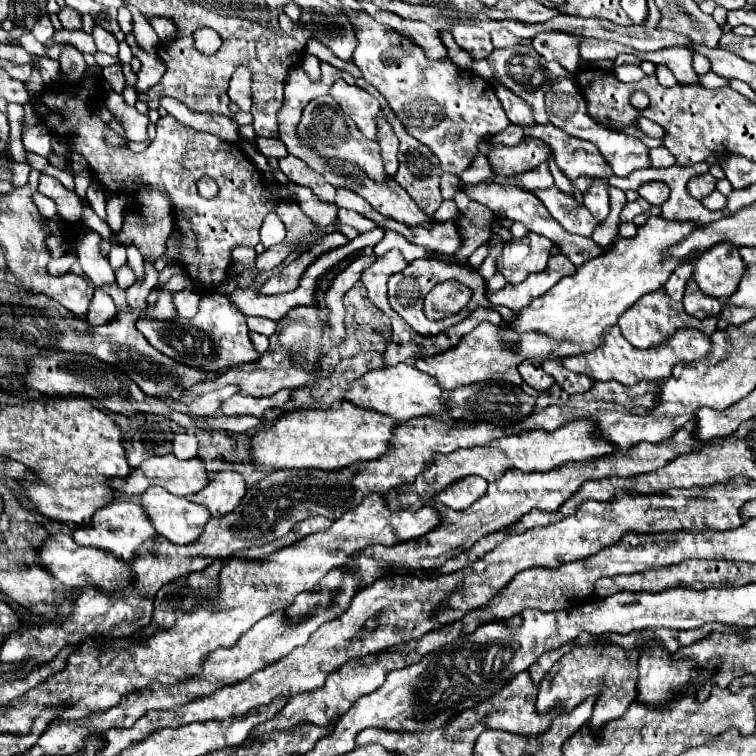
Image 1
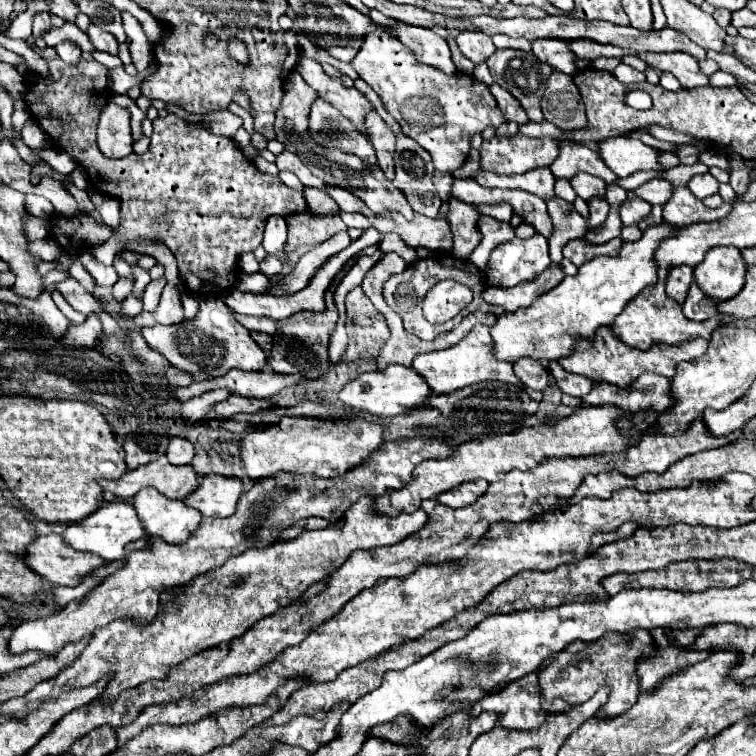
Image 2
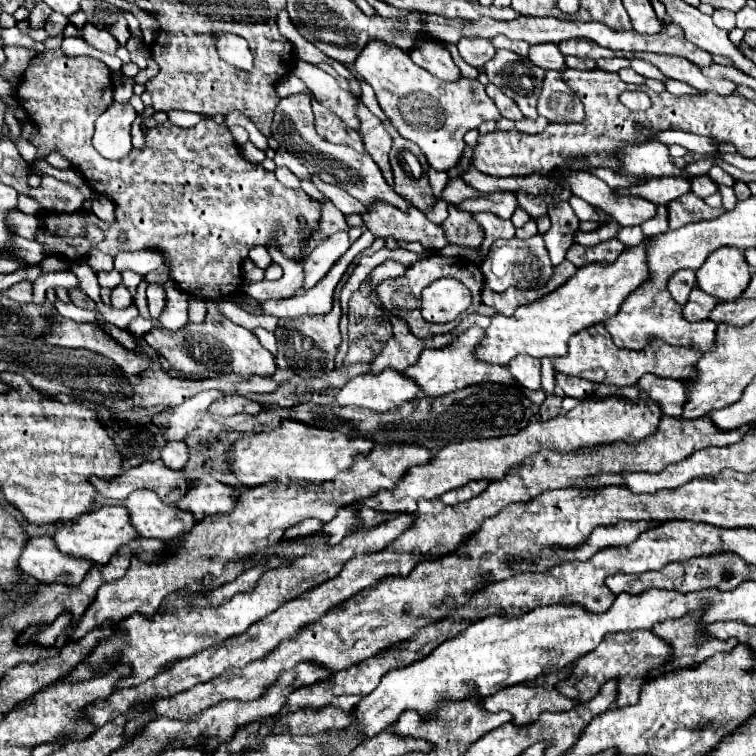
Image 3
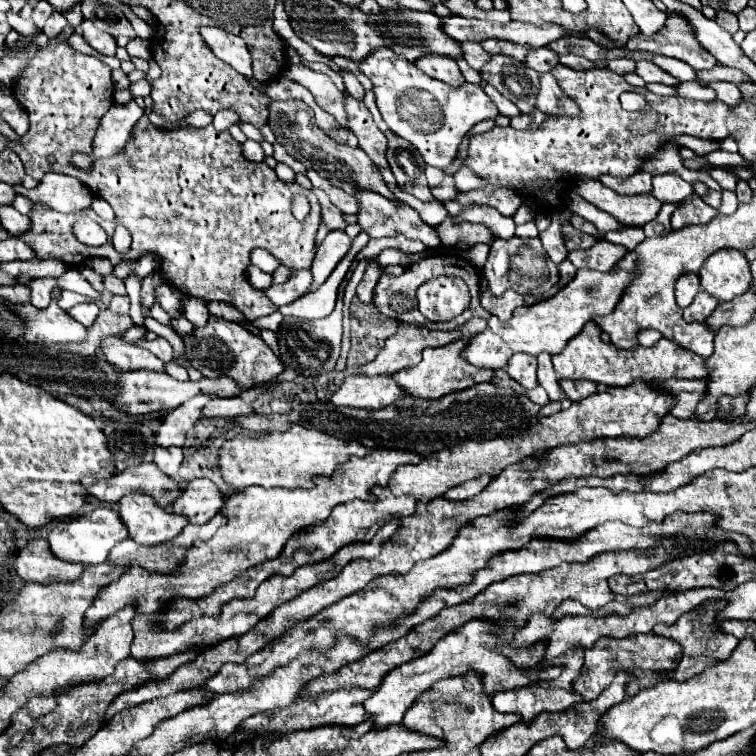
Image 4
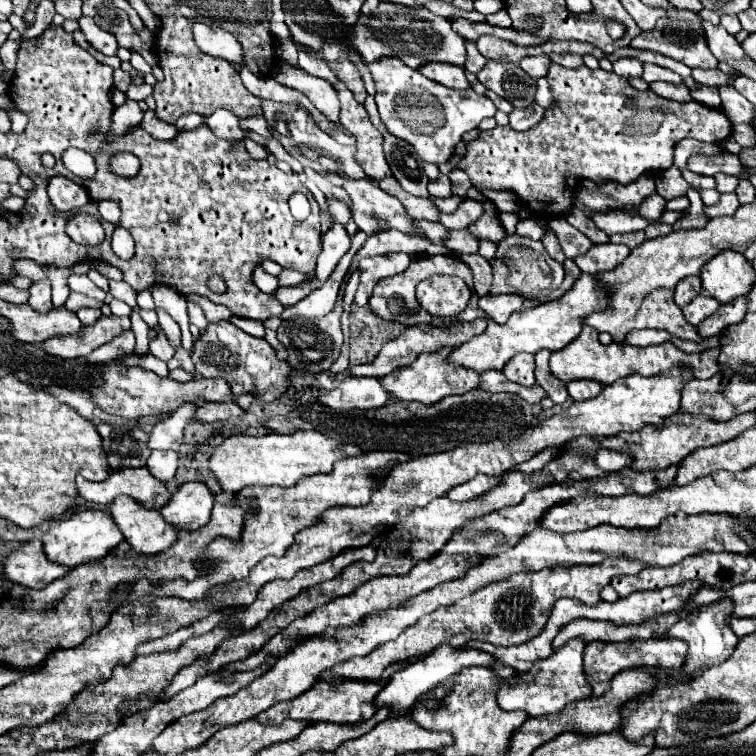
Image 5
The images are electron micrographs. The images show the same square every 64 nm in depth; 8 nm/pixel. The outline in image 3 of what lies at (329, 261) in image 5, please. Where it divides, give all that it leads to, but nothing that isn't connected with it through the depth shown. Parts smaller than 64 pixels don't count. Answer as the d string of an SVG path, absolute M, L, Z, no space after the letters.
M336 232L324 242L320 242L306 260L302 260L304 266L304 282L302 290L310 290L330 268L332 264L350 248L350 238L348 232Z

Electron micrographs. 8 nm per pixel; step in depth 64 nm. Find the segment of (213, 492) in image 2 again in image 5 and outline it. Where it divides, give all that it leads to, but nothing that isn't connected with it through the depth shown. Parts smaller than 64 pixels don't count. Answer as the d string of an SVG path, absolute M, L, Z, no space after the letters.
M186 482L178 488L170 502L160 508L160 514L182 530L198 530L208 524L214 498L216 496L204 482Z

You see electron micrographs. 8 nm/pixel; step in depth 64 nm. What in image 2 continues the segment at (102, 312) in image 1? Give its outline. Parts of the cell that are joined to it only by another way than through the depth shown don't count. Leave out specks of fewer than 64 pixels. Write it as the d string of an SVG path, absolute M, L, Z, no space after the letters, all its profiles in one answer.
M96 312L86 316L84 324L72 324L62 338L62 344L66 346L86 346L86 348L96 348L96 344L102 340L102 322Z

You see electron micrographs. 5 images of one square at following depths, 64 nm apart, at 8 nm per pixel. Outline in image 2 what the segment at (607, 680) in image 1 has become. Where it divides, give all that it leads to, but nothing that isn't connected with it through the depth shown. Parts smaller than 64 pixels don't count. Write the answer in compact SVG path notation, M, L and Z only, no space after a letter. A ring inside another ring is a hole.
M636 630L630 634L606 634L600 640L594 640L592 644L570 644L564 652L560 652L560 656L556 656L556 660L540 672L538 680L540 680L540 688L542 688L542 696L544 700L552 702L556 698L556 690L562 690L562 698L564 700L576 700L576 702L584 702L588 698L592 698L596 694L596 690L602 684L612 684L612 692L606 700L606 704L600 708L598 716L600 718L612 718L618 716L622 712L626 712L630 706L636 704L638 698L638 674L636 674L636 662L640 656L648 656L654 652L654 642L650 638L650 632L644 630ZM578 682L578 696L574 696L574 684Z

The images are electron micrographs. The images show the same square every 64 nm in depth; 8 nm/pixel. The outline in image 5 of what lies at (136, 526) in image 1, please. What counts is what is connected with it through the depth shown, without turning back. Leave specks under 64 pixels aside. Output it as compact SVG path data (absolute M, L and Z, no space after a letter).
M84 510L70 518L52 520L48 532L42 536L48 560L70 568L86 564L88 560L102 560L122 540L124 536L120 536L120 528L116 528L116 524L112 524L112 516L102 510Z

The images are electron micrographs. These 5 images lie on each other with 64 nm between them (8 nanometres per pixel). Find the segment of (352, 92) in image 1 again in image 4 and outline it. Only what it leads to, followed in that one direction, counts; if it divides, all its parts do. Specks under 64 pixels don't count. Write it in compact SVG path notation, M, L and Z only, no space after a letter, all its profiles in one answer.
M288 64L284 76L308 88L316 98L316 104L328 114L332 114L340 126L348 124L348 116L344 116L344 92L334 86L328 74L314 72L304 64Z

